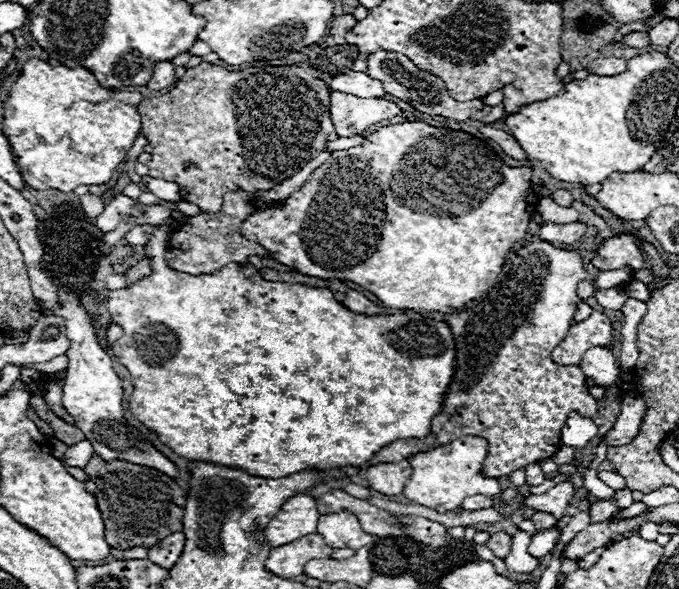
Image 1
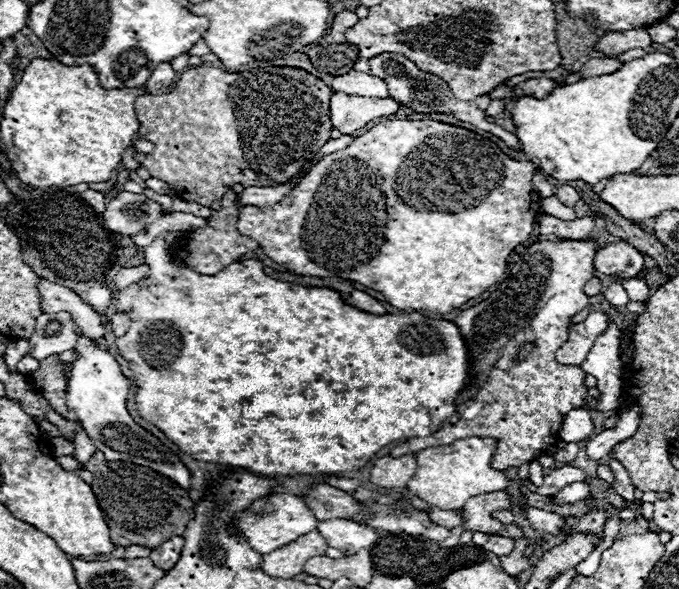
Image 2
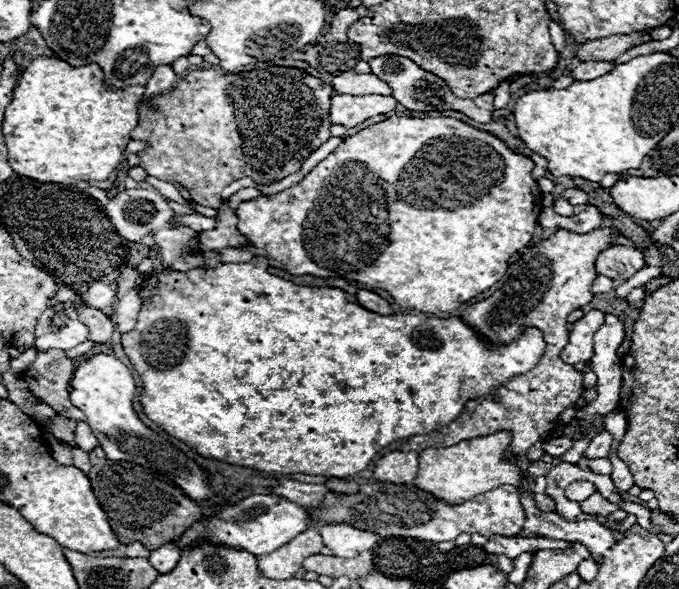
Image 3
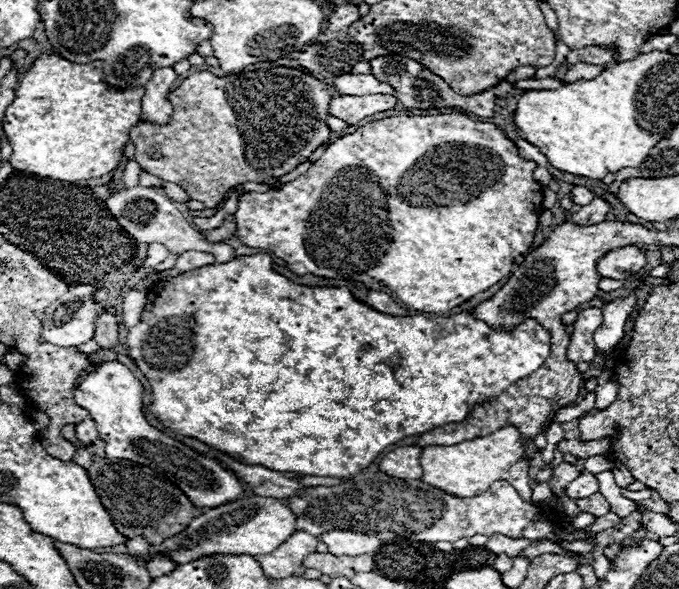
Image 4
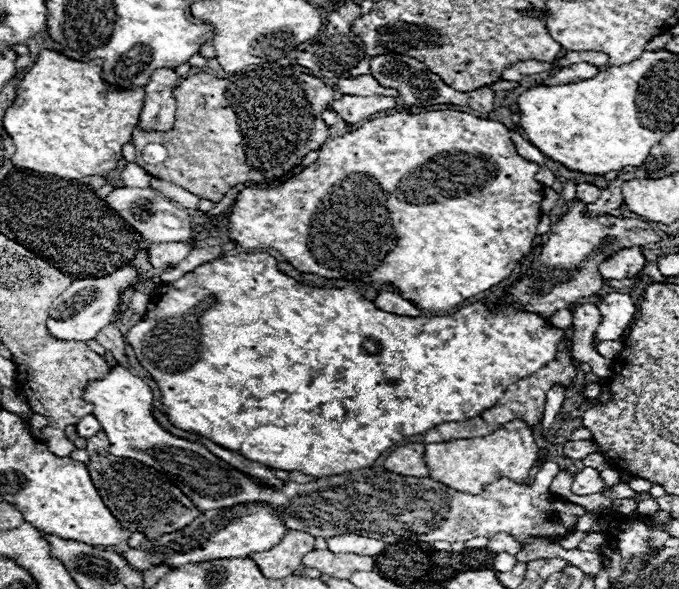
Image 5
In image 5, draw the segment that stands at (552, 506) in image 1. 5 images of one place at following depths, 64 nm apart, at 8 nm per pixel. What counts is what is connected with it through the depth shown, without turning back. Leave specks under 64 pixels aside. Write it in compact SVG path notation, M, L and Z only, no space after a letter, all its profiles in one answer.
M584 468L582 472L578 472L574 476L574 484L572 484L572 492L578 496L588 496L588 494L596 494L604 488L604 480L600 478L600 472L594 468Z

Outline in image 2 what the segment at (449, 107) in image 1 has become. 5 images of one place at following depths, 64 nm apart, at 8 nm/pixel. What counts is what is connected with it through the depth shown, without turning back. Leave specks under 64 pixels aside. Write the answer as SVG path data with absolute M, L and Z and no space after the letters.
M384 52L384 54L378 54L374 58L368 60L370 62L370 74L372 76L378 76L382 78L386 84L388 84L388 90L390 90L390 96L398 102L402 102L404 106L412 108L414 112L442 112L442 114L454 114L456 118L464 120L464 122L472 122L476 126L488 126L488 120L484 116L488 104L490 104L490 96L478 96L470 102L464 102L464 100L456 100L448 88L448 84L430 74L430 72L422 72L418 70L406 56L400 56L400 54L392 54L392 52Z

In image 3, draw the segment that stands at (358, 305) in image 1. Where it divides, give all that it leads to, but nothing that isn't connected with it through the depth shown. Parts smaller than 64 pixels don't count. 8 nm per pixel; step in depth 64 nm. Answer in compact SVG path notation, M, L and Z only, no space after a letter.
M360 290L356 294L358 298L358 304L362 304L364 308L372 310L372 312L378 312L378 314L396 314L396 310L390 306L388 300L384 300L380 294L376 292L370 292L370 290Z

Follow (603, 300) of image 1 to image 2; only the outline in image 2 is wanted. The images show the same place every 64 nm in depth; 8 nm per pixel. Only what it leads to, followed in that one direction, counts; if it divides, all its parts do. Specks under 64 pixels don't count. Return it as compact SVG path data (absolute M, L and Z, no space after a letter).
M614 282L608 288L604 288L602 294L606 296L606 300L612 306L624 306L624 304L628 304L628 294L626 294L626 290L624 290L624 286L620 282Z

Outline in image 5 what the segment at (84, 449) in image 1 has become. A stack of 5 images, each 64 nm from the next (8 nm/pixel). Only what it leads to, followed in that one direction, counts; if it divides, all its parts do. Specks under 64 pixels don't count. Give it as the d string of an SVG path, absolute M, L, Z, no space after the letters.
M86 414L78 424L76 424L76 432L82 436L82 438L92 438L98 430L100 430L100 422L96 420L94 414Z

